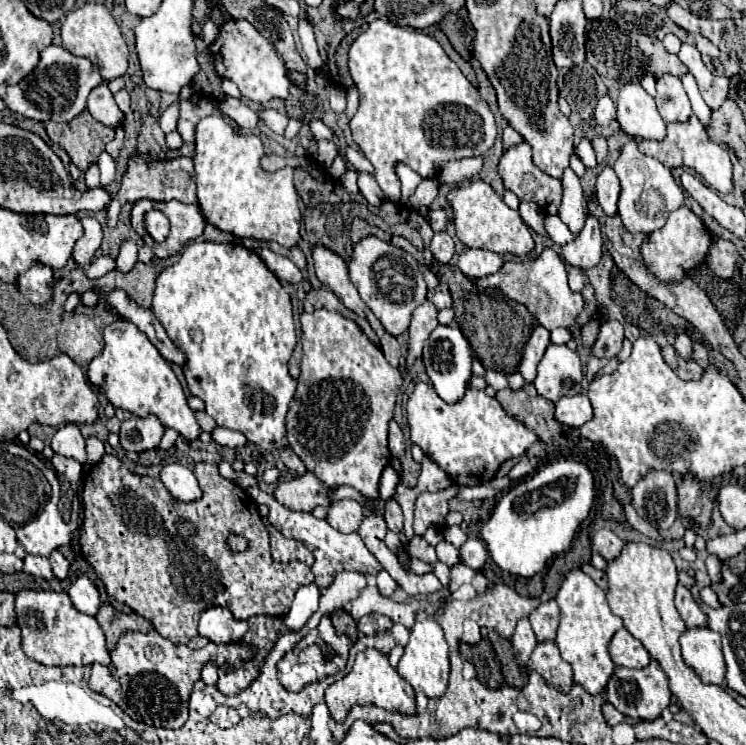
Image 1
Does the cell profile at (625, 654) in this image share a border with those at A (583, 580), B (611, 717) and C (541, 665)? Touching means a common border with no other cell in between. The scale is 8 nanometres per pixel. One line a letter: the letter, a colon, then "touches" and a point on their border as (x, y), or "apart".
A: touches (608, 647)
B: apart
C: apart

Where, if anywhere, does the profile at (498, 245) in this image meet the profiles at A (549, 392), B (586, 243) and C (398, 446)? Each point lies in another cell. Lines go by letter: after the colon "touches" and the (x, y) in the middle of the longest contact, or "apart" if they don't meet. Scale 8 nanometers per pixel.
A: apart
B: apart
C: apart

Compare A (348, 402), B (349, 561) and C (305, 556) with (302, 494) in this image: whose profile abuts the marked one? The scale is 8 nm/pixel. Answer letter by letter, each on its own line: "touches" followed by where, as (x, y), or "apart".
A: touches (320, 480)
B: touches (287, 506)
C: apart

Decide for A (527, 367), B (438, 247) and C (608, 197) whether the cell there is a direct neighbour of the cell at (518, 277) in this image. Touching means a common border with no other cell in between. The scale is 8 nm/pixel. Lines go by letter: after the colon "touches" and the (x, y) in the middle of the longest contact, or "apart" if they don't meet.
A: touches (544, 327)
B: apart
C: apart

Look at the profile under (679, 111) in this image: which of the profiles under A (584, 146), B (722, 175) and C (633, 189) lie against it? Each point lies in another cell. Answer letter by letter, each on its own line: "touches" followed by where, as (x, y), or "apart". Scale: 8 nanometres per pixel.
A: apart
B: touches (679, 122)
C: apart

